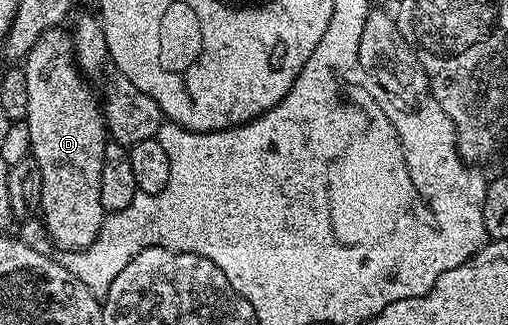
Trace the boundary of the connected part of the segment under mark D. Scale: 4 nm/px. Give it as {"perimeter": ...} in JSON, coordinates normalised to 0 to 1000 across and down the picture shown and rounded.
{"perimeter":[[[108,86],[87,98],[53,160],[47,212],[55,246],[55,345],[49,372],[61,422],[59,471],[79,505],[83,545],[83,628],[79,671],[91,680],[98,732],[116,757],[116,772],[165,769],[189,738],[201,698],[205,649],[197,615],[197,542],[205,455],[213,434],[203,329],[185,305],[171,243],[146,182],[146,120],[128,89]]]}

